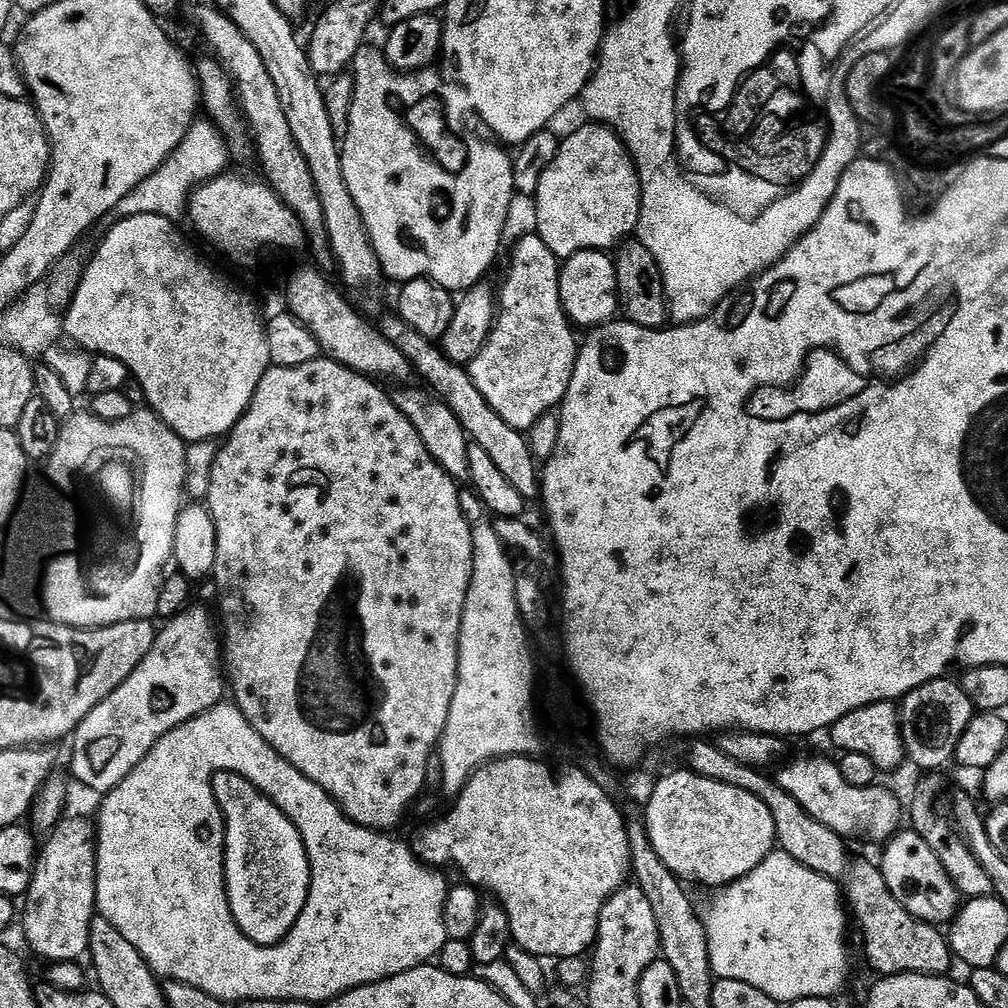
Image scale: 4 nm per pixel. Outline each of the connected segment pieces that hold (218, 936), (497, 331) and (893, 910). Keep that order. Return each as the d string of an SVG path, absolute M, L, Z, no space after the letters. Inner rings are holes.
M221 702L215 704L210 710L198 714L190 722L186 722L182 726L178 726L174 730L167 732L161 740L156 741L155 746L150 750L150 754L146 754L146 758L142 758L142 762L138 762L138 766L134 766L132 773L130 773L117 788L113 788L111 792L107 793L107 795L103 797L103 800L104 805L100 808L100 824L98 820L98 831L96 834L96 911L99 915L106 918L106 922L110 922L110 926L114 926L114 930L118 930L118 934L122 934L122 938L126 938L126 942L130 942L130 946L134 946L138 950L138 954L142 954L142 958L152 968L152 971L156 973L157 977L177 980L183 984L189 984L198 990L202 990L206 994L210 994L214 998L227 1002L229 1005L236 1004L239 1000L242 1000L242 1002L249 1002L252 1000L305 1000L306 1002L310 1002L313 1006L320 1006L327 1001L336 999L336 997L343 994L343 992L349 992L351 988L361 988L367 984L376 984L379 980L385 980L388 976L397 976L411 968L419 968L422 964L435 961L437 957L439 957L442 946L448 940L446 922L444 921L444 907L446 906L446 898L448 897L448 889L450 887L449 881L446 882L442 877L435 876L435 874L432 873L435 871L433 871L429 865L417 860L413 849L409 847L409 845L407 848L402 841L391 840L391 838L388 837L391 835L381 834L379 831L364 828L361 824L355 824L349 816L345 816L344 812L340 809L339 804L332 799L332 795L330 795L329 792L322 790L322 786L318 786L310 778L306 778L306 774L302 774L292 763L286 758L279 756L276 751L265 742L262 738L262 734L258 734L258 730L254 730L252 723L244 717L242 710L236 707L235 703ZM220 768L234 768L234 770L240 770L240 772L248 774L254 782L258 782L264 790L268 790L270 794L276 794L274 798L286 808L286 812L296 820L296 824L298 824L300 830L304 832L304 838L306 838L306 842L308 842L310 854L312 854L312 858L314 858L314 872L316 872L316 876L314 876L312 902L310 902L310 906L306 908L306 914L302 916L302 920L300 920L300 924L298 924L298 932L294 932L292 938L286 942L286 946L282 946L282 948L278 948L278 950L260 950L260 948L254 948L254 946L252 946L250 942L246 942L240 934L236 934L236 928L234 928L234 924L232 924L232 920L230 920L230 914L228 914L228 906L226 906L226 900L224 900L224 894L226 894L226 862L228 862L228 850L230 850L230 848L228 848L228 812L226 812L224 804L220 802L218 792L216 792L216 786L214 786L214 770L220 770Z
M529 234L517 242L512 261L508 264L508 273L504 276L504 285L498 288L498 315L492 325L492 333L472 363L467 365L474 386L482 390L482 398L486 398L498 418L523 433L527 433L539 419L551 413L563 401L574 374L578 339L572 333L573 325L560 301L561 267L561 261L540 236Z
M862 860L854 865L848 876L848 888L846 884L846 898L852 902L850 910L856 914L856 920L864 931L864 952L868 955L868 964L877 973L877 977L897 976L898 974L926 974L927 976L948 976L951 973L954 957L952 949L946 939L945 933L935 924L928 924L925 920L915 920L890 894L890 886L886 886L886 878L881 869L871 864L868 860Z

